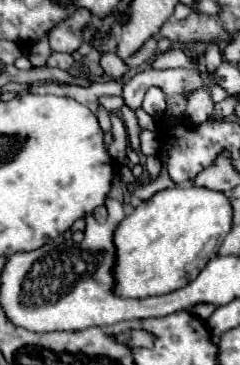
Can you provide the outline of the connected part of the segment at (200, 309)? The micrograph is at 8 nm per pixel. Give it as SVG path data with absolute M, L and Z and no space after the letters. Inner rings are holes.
M197 303L197 305L193 305L193 307L189 309L189 313L191 313L191 315L201 317L203 321L205 321L213 311L215 311L215 305L211 305L211 303Z

